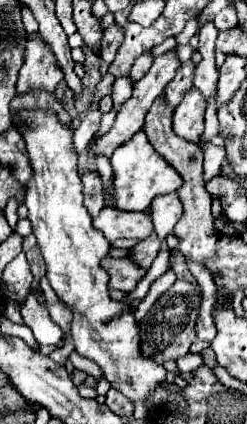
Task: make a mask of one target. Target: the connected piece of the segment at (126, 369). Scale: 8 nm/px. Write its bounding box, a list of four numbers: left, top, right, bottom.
[20,110,166,406]

